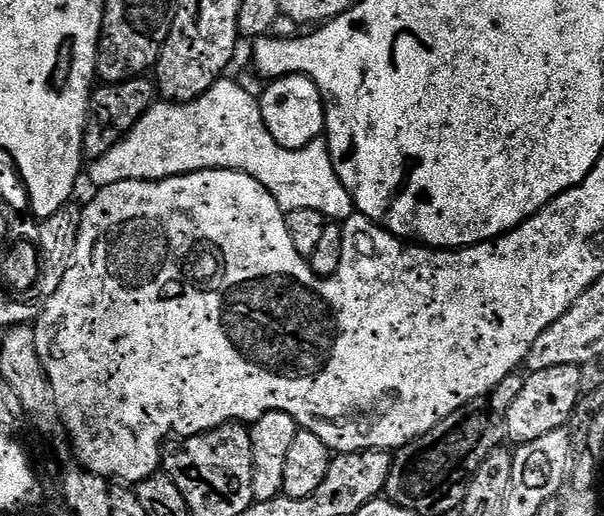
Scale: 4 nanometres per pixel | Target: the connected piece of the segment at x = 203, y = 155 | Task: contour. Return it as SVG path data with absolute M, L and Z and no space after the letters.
M219 80L208 87L208 89L193 102L185 104L155 104L150 107L149 112L143 116L143 118L132 127L131 130L126 133L116 145L109 150L104 156L93 159L88 166L88 174L90 170L90 182L94 188L106 186L110 184L117 184L124 180L142 180L158 182L162 178L175 178L181 174L191 174L197 170L239 170L242 174L247 174L256 179L260 184L264 184L264 188L268 188L268 192L272 192L272 196L276 200L276 204L280 204L280 208L283 212L289 212L291 210L299 210L300 208L308 208L309 210L315 210L320 212L327 220L350 220L355 217L356 211L354 209L354 201L352 196L348 192L348 188L344 188L344 184L340 184L340 176L336 176L336 168L332 164L332 156L330 155L330 149L326 143L325 137L319 136L311 140L307 146L301 149L290 149L288 147L281 146L277 143L275 138L268 132L268 128L264 124L262 119L262 108L257 97L254 98L241 86L238 82L225 82L225 80Z

